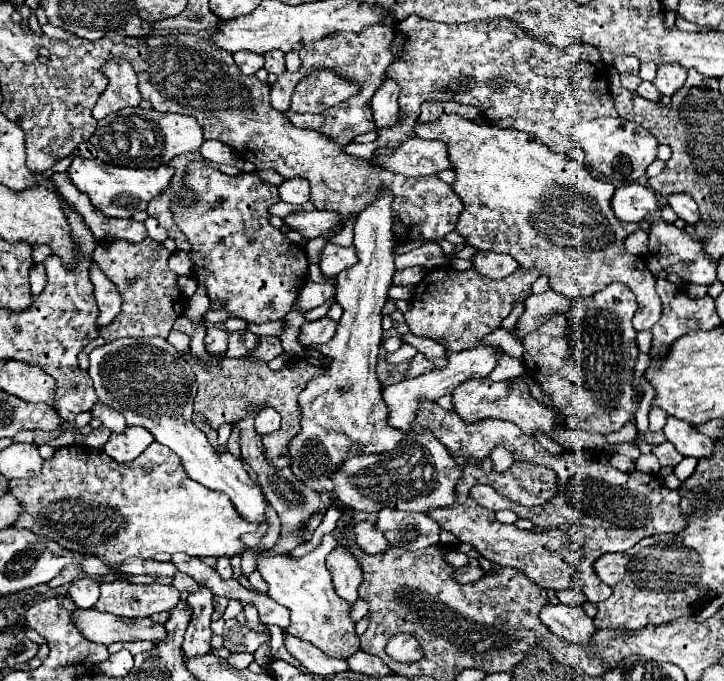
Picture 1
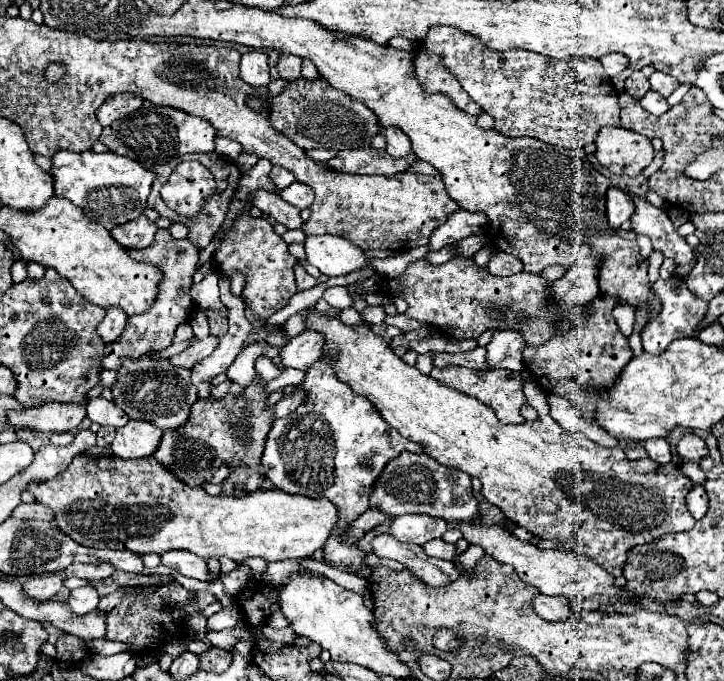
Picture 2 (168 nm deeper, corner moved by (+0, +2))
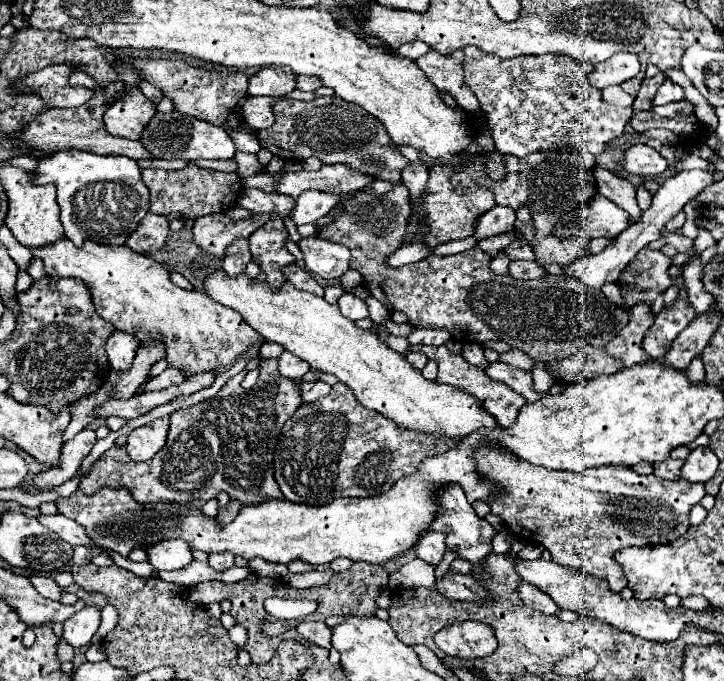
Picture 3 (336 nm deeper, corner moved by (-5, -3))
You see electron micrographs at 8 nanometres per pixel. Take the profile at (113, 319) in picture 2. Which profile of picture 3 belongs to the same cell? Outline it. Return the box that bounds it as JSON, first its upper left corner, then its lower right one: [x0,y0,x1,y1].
[104,330,138,372]

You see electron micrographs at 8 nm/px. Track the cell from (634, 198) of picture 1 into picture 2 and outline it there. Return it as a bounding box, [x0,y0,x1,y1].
[607,187,635,227]

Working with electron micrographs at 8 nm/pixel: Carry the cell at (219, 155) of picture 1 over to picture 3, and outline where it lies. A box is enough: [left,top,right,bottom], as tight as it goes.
[232,128,260,152]

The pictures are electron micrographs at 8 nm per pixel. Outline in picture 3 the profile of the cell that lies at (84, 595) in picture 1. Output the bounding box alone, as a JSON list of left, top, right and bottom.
[62,606,100,648]

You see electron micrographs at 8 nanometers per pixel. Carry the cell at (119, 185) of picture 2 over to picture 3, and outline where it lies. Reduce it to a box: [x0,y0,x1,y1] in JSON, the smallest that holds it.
[34,150,148,248]

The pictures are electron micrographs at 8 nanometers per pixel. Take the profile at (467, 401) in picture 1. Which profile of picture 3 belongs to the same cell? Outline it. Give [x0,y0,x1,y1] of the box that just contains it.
[410,344,526,428]

